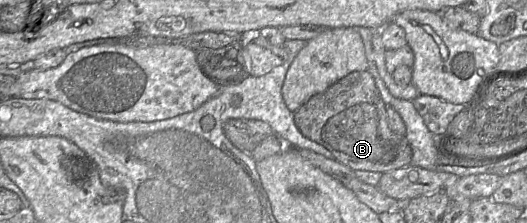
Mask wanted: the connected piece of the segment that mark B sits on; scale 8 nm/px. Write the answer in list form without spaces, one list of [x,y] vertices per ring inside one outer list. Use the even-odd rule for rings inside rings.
[[[368,70],[351,72],[324,92],[312,96],[294,112],[294,122],[305,137],[327,148],[334,160],[352,170],[385,173],[411,165],[411,146],[405,136],[397,135],[390,129],[386,105],[380,97],[374,77]]]

